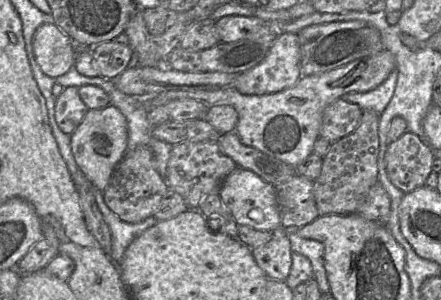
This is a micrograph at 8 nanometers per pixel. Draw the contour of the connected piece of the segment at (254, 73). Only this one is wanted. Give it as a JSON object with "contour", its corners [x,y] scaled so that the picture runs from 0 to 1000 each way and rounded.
{"contour":[[[642,107],[601,193],[578,223],[540,247],[526,290],[546,313],[615,313],[669,283],[683,257],[676,113]]]}

